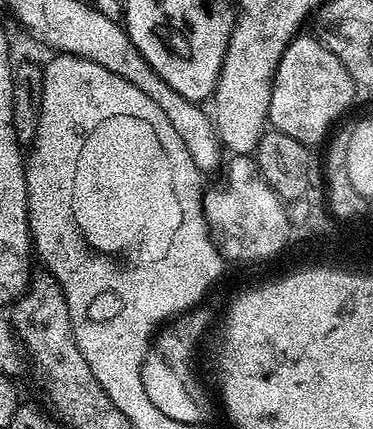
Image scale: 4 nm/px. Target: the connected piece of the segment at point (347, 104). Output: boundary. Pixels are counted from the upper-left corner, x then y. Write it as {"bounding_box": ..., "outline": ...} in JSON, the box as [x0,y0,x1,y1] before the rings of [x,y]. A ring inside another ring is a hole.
{"bounding_box":[268,35,357,147],"outline":[[[298,35],[290,42],[278,63],[272,80],[268,125],[290,135],[290,139],[316,147],[324,136],[329,136],[328,128],[351,107],[357,89],[338,56],[328,50],[316,35],[304,36]]]}

